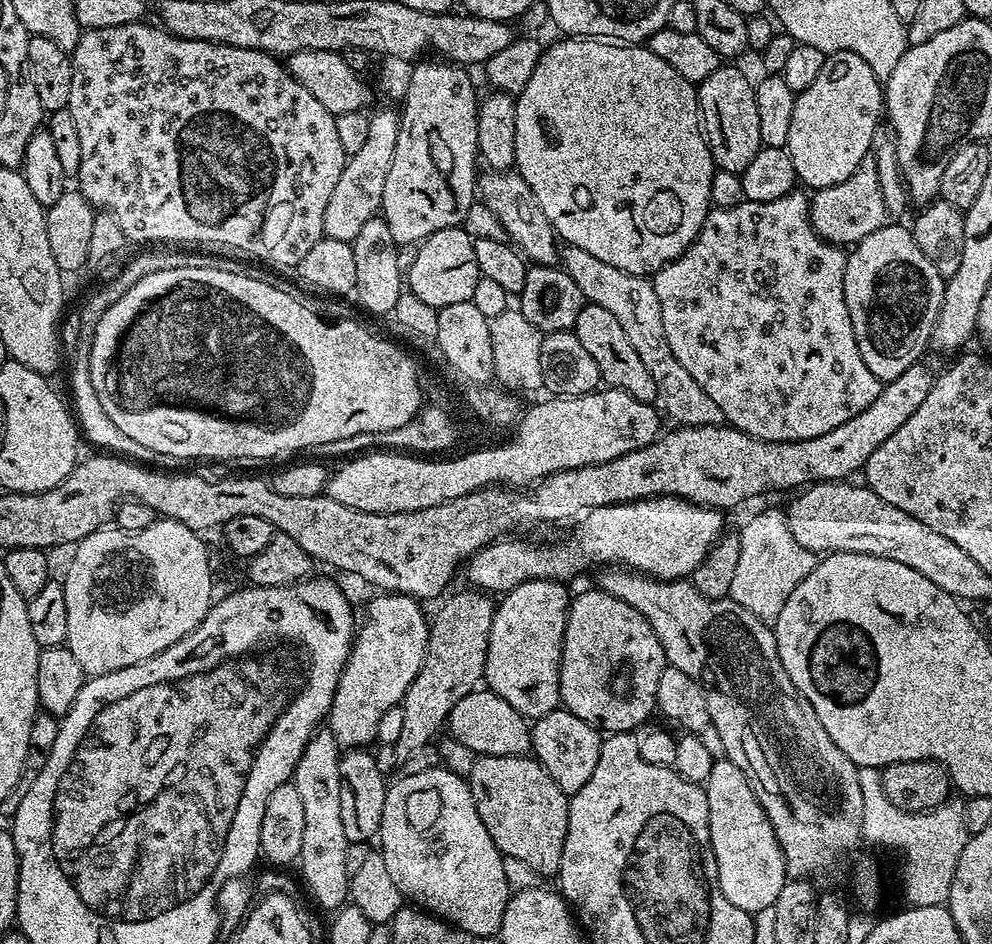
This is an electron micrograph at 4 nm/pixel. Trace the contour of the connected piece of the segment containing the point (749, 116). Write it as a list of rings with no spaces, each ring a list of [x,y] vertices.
[[[722,66],[710,74],[696,88],[696,99],[700,102],[700,122],[704,139],[712,155],[712,163],[719,170],[744,172],[762,147],[762,134],[758,130],[758,102],[753,81],[740,68]]]

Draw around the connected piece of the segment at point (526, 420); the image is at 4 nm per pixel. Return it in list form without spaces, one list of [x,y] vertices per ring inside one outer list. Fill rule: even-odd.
[[[604,386],[595,392],[588,392],[585,396],[544,399],[548,400],[534,405],[532,409],[529,407],[520,416],[518,427],[512,433],[517,432],[505,444],[496,444],[493,448],[476,448],[465,456],[454,457],[453,460],[421,458],[416,454],[401,454],[396,450],[372,450],[367,454],[348,458],[337,472],[333,471],[328,477],[326,494],[334,498],[334,502],[342,502],[342,506],[350,506],[363,512],[387,516],[399,512],[421,512],[430,506],[445,504],[454,498],[487,489],[489,486],[524,490],[559,472],[610,462],[622,454],[630,454],[634,450],[645,448],[647,444],[652,444],[662,432],[661,413],[651,403],[635,400],[621,388]]]

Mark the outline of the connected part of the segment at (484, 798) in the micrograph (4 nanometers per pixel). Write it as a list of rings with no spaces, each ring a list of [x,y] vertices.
[[[531,755],[476,756],[468,767],[466,779],[474,806],[478,806],[478,818],[482,818],[482,826],[486,826],[486,834],[494,838],[494,846],[498,846],[501,856],[526,862],[526,866],[537,877],[555,877],[559,873],[562,850],[566,846],[569,793],[561,790],[558,782],[554,782],[539,760]]]

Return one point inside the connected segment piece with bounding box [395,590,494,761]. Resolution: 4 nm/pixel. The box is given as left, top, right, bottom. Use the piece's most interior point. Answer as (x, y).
(458, 637)

